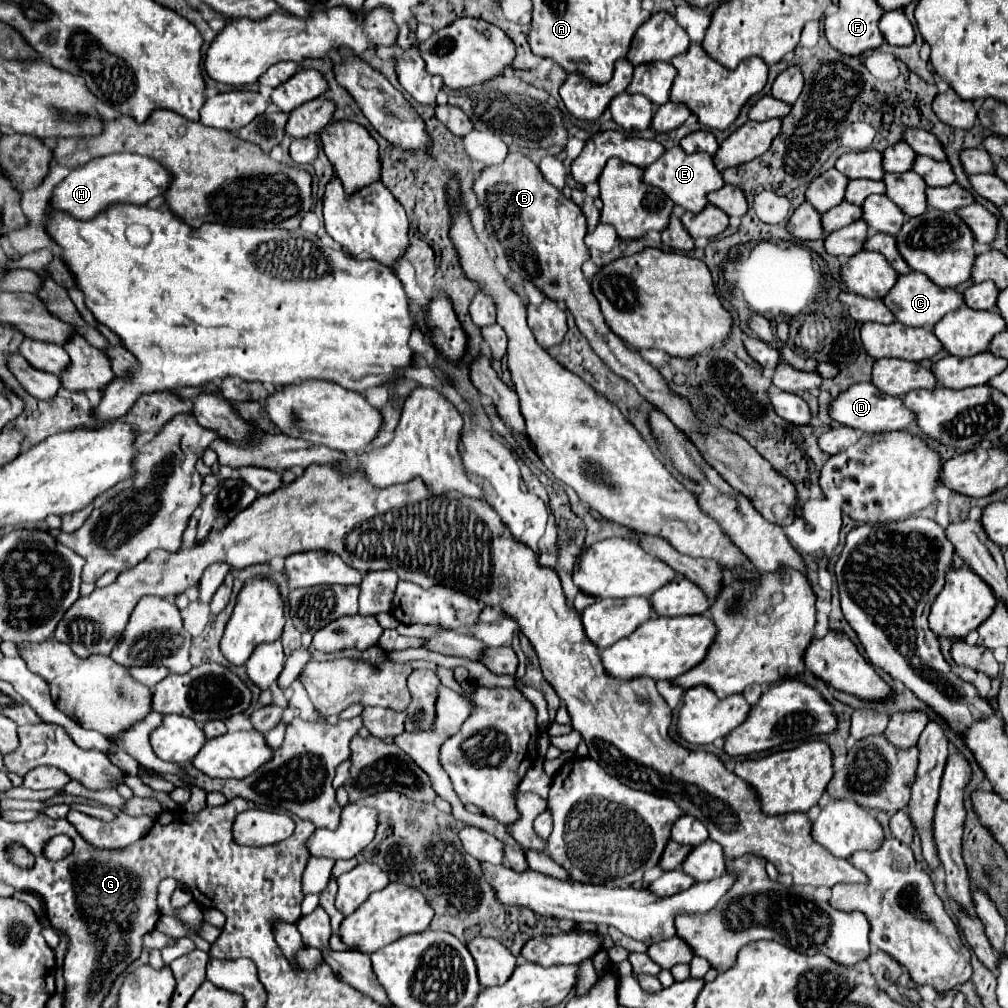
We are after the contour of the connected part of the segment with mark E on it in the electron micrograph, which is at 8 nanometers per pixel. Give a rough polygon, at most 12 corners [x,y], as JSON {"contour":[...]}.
{"contour":[[680,146],[644,170],[688,212],[726,184],[712,156]]}

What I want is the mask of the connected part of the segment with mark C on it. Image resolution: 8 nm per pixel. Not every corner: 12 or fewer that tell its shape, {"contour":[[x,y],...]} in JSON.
{"contour":[[922,272],[900,276],[884,296],[898,322],[932,330],[964,306]]}

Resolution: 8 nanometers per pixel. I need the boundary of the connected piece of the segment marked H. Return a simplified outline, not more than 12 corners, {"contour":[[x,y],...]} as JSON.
{"contour":[[120,152],[76,168],[50,208],[92,220],[170,186],[154,158]]}

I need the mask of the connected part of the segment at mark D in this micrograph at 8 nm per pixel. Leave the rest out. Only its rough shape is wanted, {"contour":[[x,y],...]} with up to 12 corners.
{"contour":[[872,382],[830,404],[840,426],[866,434],[904,430],[916,414]]}

